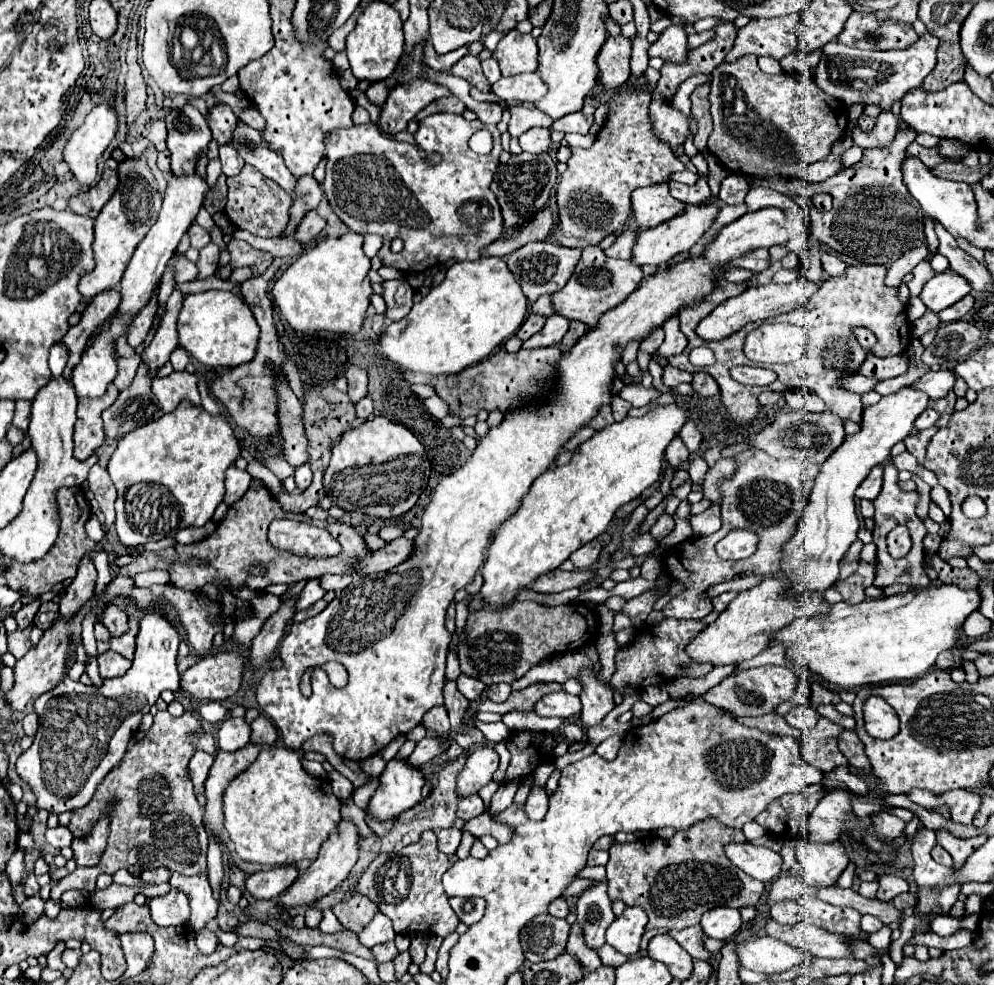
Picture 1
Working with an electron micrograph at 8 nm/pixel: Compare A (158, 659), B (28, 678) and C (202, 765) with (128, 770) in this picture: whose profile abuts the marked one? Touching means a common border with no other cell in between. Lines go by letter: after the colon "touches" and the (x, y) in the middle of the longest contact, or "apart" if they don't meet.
A: touches (107, 773)
B: apart
C: touches (188, 768)

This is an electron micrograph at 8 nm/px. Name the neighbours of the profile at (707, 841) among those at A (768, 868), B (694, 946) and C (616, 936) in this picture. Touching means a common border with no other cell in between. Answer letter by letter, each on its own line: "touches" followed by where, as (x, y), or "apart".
A: touches (736, 865)
B: touches (684, 928)
C: touches (644, 911)

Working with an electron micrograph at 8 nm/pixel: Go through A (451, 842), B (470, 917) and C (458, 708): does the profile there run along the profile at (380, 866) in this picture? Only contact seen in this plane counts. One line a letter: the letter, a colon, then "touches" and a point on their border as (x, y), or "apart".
A: touches (439, 849)
B: touches (452, 909)
C: apart

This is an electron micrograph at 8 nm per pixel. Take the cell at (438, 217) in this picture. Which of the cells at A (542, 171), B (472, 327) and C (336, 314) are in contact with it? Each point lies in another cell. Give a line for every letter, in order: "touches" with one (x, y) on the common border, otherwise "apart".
A: touches (496, 200)
B: touches (468, 259)
C: touches (357, 232)

